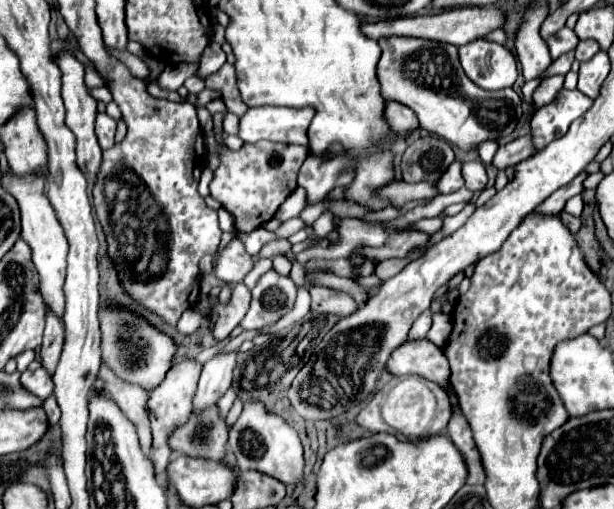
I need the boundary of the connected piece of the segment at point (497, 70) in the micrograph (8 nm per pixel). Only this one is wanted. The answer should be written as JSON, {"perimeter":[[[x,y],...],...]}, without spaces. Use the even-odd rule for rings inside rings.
{"perimeter":[[[475,39],[459,47],[459,59],[465,75],[481,89],[511,87],[519,75],[515,55],[487,39]]]}

